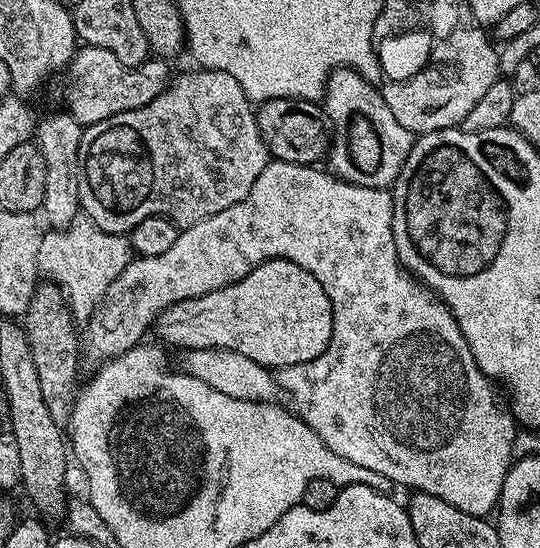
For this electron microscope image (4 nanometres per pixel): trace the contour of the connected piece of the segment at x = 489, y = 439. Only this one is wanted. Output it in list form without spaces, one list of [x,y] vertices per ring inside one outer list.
[[[268,160],[265,171],[261,171],[261,175],[257,175],[257,183],[253,183],[253,188],[250,189],[249,195],[245,195],[245,199],[241,199],[241,203],[233,203],[233,207],[225,207],[225,211],[217,211],[217,215],[209,215],[209,219],[201,219],[201,223],[193,223],[186,226],[180,232],[177,243],[173,243],[173,247],[169,247],[169,251],[164,251],[161,255],[149,255],[148,257],[135,257],[125,267],[125,271],[121,273],[119,278],[115,280],[105,291],[105,295],[100,299],[98,305],[91,313],[91,316],[86,318],[85,325],[87,325],[87,334],[84,332],[81,337],[81,353],[85,361],[98,367],[108,361],[112,361],[114,357],[125,355],[129,350],[135,348],[144,340],[143,332],[150,330],[154,326],[156,317],[165,311],[165,307],[169,307],[173,303],[177,303],[181,299],[193,299],[205,295],[209,291],[217,291],[221,287],[229,287],[233,283],[237,283],[241,279],[245,279],[245,275],[249,275],[249,271],[253,271],[261,263],[272,261],[275,257],[284,257],[287,261],[296,261],[298,265],[303,265],[305,271],[309,271],[309,275],[313,275],[313,279],[317,279],[317,283],[321,283],[321,287],[325,287],[325,295],[329,295],[329,303],[333,307],[333,335],[329,339],[329,347],[325,347],[325,351],[321,351],[321,355],[317,355],[317,359],[313,359],[309,363],[297,363],[290,365],[284,369],[278,370],[277,385],[280,390],[287,392],[287,397],[291,400],[290,408],[293,410],[296,417],[300,417],[304,423],[321,439],[321,443],[325,447],[329,447],[329,451],[333,451],[341,459],[349,459],[349,463],[357,463],[357,467],[369,467],[369,471],[377,471],[377,475],[385,475],[385,479],[389,479],[396,486],[408,485],[408,490],[418,491],[421,493],[428,493],[429,495],[437,495],[437,499],[445,499],[445,503],[449,503],[453,507],[457,507],[461,511],[465,511],[469,515],[477,515],[481,518],[486,518],[488,515],[496,512],[499,504],[499,496],[501,495],[501,487],[505,483],[505,475],[512,467],[514,453],[514,439],[517,432],[517,422],[510,412],[499,402],[499,397],[495,394],[496,386],[493,384],[491,378],[484,377],[483,372],[477,367],[477,363],[473,359],[473,351],[469,351],[469,345],[465,339],[465,335],[461,335],[461,327],[457,327],[457,319],[451,314],[451,310],[443,304],[442,301],[436,299],[431,290],[422,283],[416,283],[411,274],[406,272],[399,263],[399,256],[397,255],[397,247],[393,239],[393,203],[391,202],[391,195],[387,189],[370,189],[364,185],[354,185],[348,181],[340,181],[338,177],[332,175],[330,172],[324,171],[321,168],[312,167],[310,165],[298,165],[297,163],[283,162],[279,160]]]

